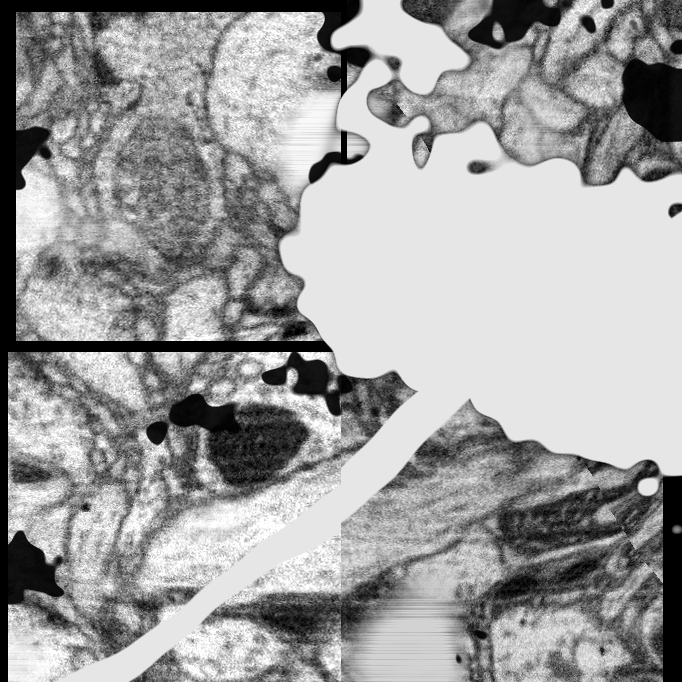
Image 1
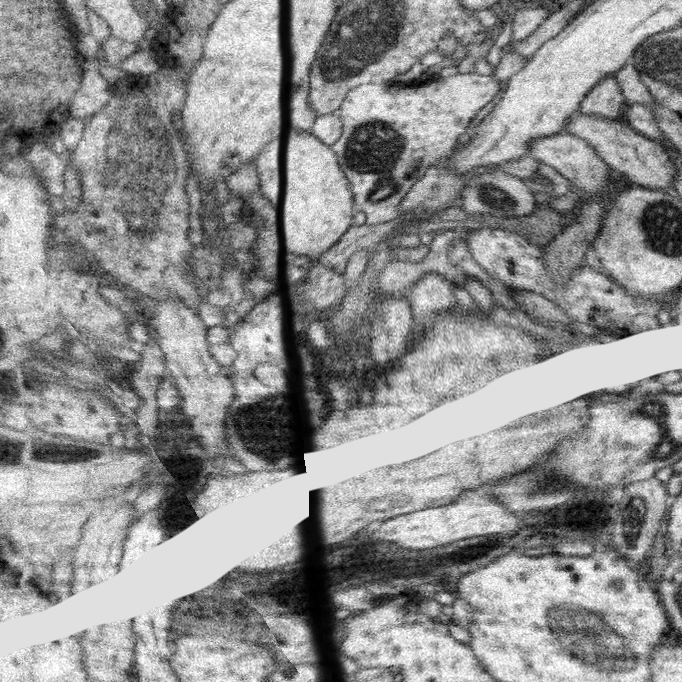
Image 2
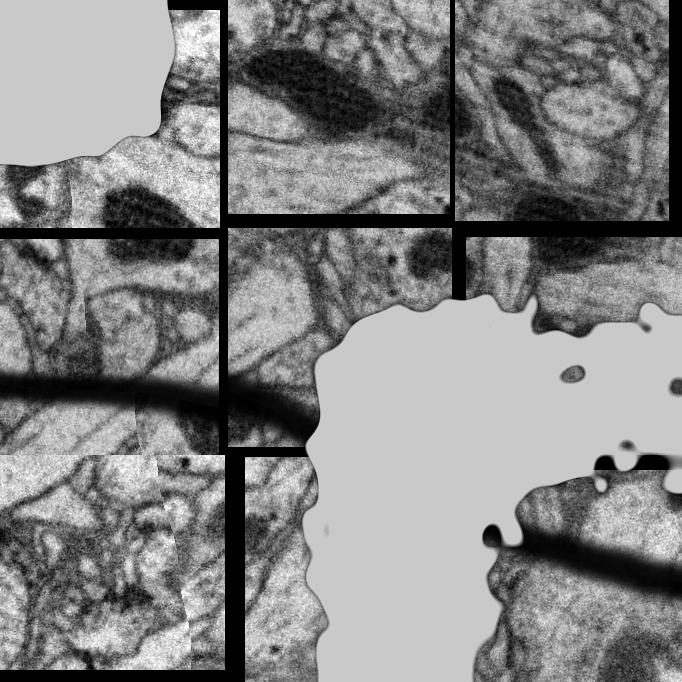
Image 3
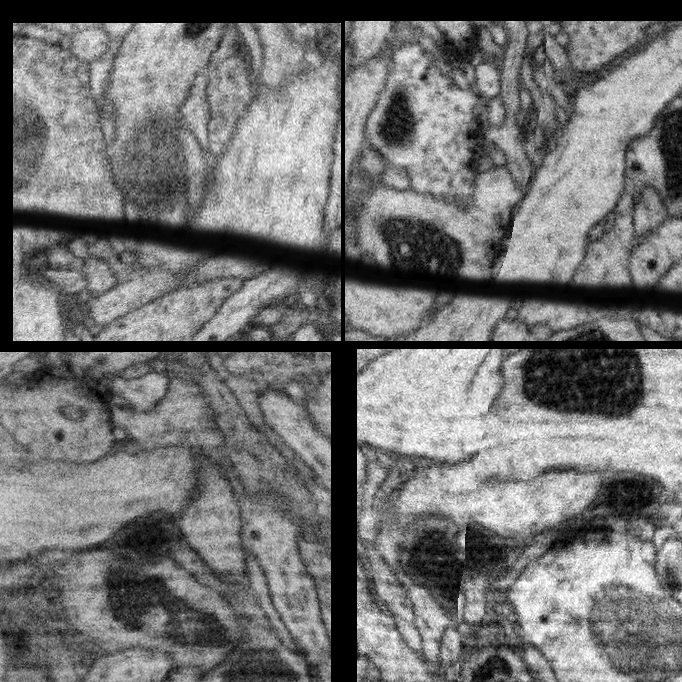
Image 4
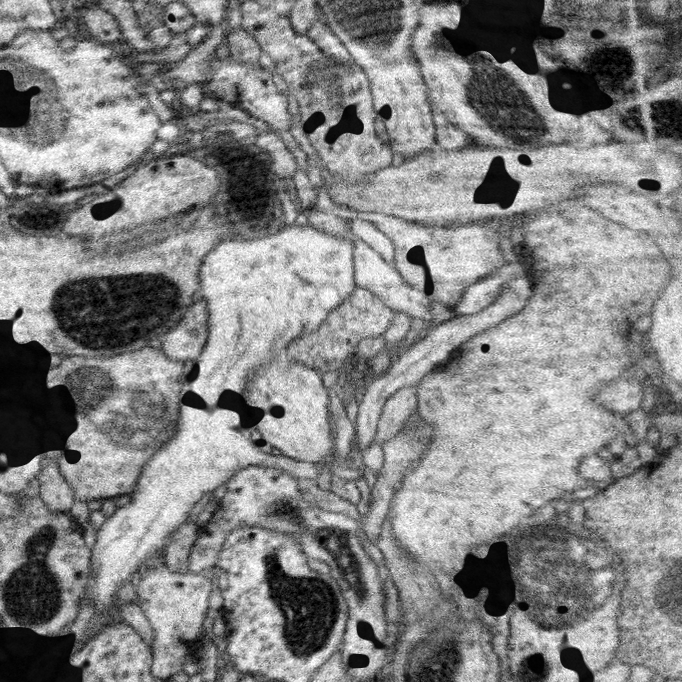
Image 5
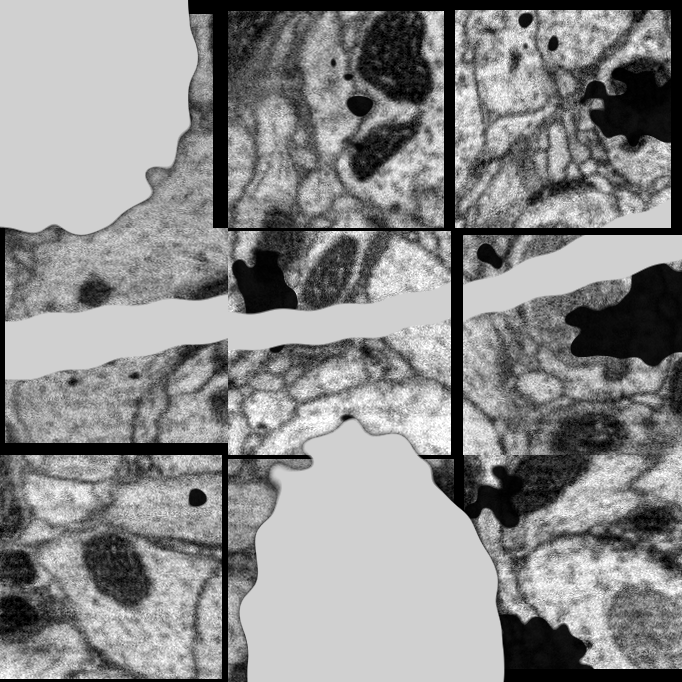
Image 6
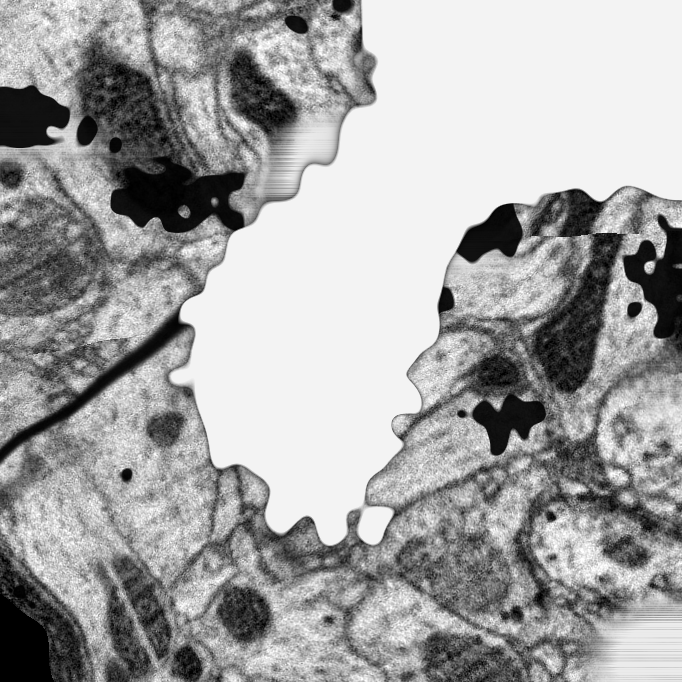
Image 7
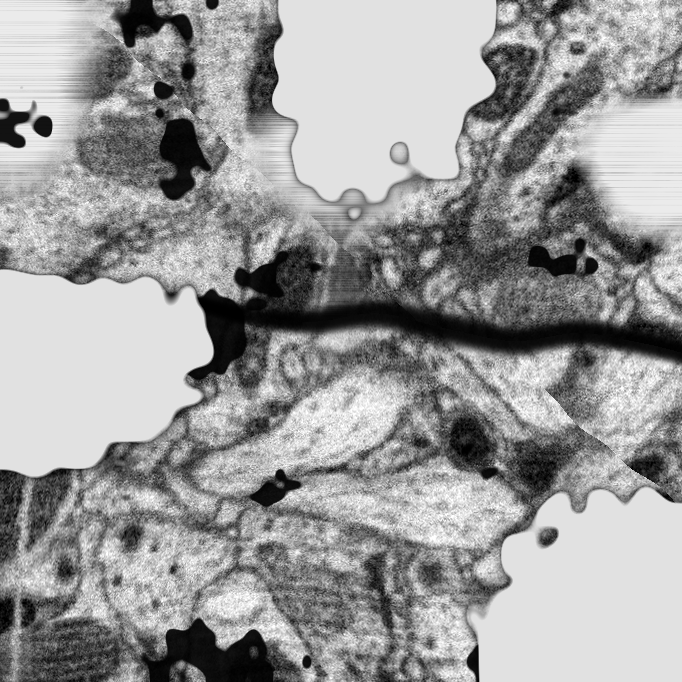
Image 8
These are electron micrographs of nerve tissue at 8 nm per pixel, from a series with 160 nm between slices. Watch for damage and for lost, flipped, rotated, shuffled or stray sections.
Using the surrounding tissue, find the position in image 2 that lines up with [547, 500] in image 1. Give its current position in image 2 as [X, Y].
[519, 460]

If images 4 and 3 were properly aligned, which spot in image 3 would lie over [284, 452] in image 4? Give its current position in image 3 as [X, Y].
[401, 248]

